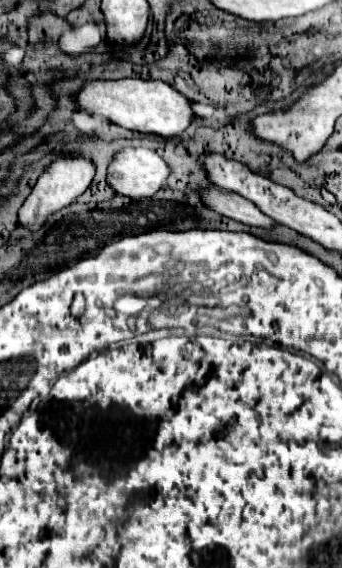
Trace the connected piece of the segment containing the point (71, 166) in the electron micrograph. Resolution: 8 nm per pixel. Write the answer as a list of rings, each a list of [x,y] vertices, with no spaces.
[[[71,152],[67,156],[57,156],[43,170],[43,174],[39,176],[33,192],[27,196],[25,204],[21,206],[21,210],[19,210],[19,224],[29,228],[29,230],[41,228],[41,224],[45,222],[45,218],[49,214],[69,206],[75,198],[79,198],[87,190],[87,186],[91,184],[93,176],[95,176],[95,164],[87,156],[83,156],[81,152]]]

